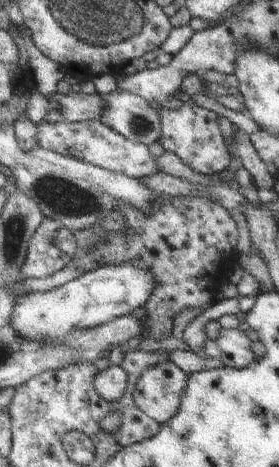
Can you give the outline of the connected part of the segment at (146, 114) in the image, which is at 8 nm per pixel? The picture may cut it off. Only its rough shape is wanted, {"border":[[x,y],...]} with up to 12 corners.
{"border":[[136,94],[104,95],[103,123],[128,140],[160,141],[162,118]]}

